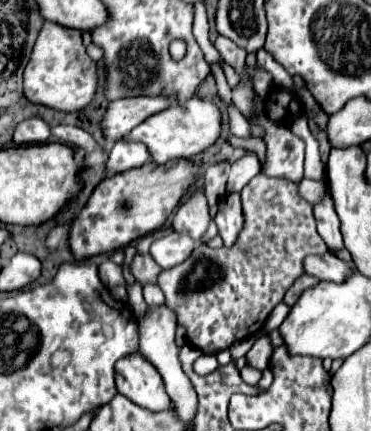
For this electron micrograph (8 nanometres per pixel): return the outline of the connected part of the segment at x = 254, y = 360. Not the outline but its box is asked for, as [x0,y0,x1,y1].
[245,335,273,371]

